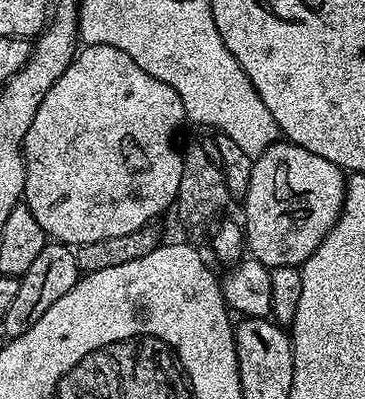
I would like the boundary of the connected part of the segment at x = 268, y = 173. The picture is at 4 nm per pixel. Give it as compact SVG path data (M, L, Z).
M278 140L253 158L249 193L244 195L243 229L254 255L269 254L270 267L300 267L323 244L345 203L346 171L331 160L307 152L288 140Z

